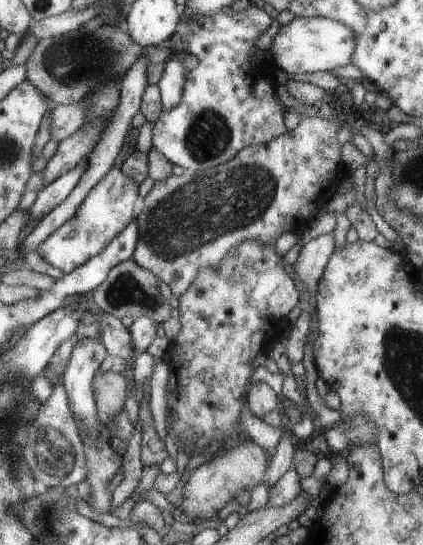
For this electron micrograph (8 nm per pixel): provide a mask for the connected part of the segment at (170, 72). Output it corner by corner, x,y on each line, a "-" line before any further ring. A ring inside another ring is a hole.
175,52
167,59
163,77
158,83
163,111
178,105
182,99
182,87
188,71
179,61
178,53
184,54
186,52

